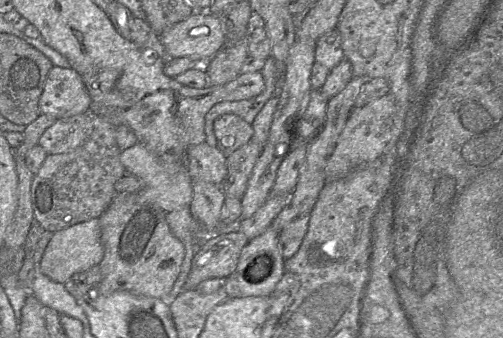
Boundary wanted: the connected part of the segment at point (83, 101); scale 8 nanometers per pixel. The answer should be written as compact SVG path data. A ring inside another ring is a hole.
M58 66L50 70L39 100L40 115L69 118L88 112L90 104L91 97L77 71Z

